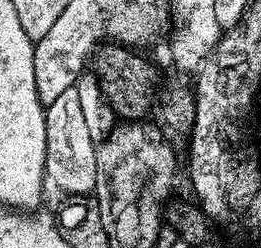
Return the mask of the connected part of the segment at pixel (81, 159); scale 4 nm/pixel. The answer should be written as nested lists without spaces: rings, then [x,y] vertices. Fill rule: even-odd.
[[[75,86],[62,90],[59,98],[46,105],[46,162],[44,163],[44,179],[52,184],[68,198],[86,196],[95,193],[97,186],[96,168],[93,157],[97,145],[92,139],[86,118],[82,114],[82,105],[78,99],[78,90]]]

